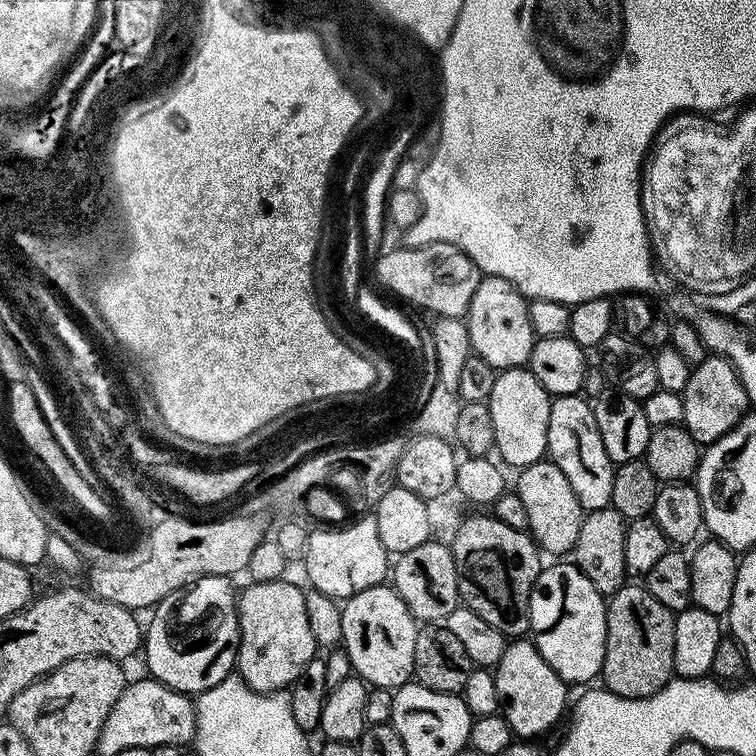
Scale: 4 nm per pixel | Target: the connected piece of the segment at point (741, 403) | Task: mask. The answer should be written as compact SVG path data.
M715 354L705 355L700 365L693 367L689 381L682 393L684 398L683 428L701 446L712 444L726 435L749 411L750 401L740 381L740 373L725 357Z

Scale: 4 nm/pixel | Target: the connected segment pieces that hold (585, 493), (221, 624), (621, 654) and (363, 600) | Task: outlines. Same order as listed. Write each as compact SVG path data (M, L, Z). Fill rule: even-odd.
M583 395L558 396L552 400L546 442L547 459L566 474L566 482L570 482L570 490L574 490L580 507L588 512L609 507L615 476L614 461L610 454L606 454L606 446L602 446L602 434L598 434L592 404Z
M203 576L195 580L193 584L186 585L185 588L174 590L167 598L161 600L159 604L151 609L152 621L146 624L146 631L142 636L142 657L144 656L145 662L148 663L147 675L151 679L157 680L160 684L165 684L176 692L199 694L218 686L218 682L222 682L227 676L233 675L234 669L237 667L236 654L240 651L240 619L236 613L238 588L235 588L232 583L233 581L227 576Z
M628 582L607 597L606 654L602 684L609 692L631 700L645 700L662 690L675 673L674 613L639 583Z
M391 586L367 588L343 601L342 648L348 651L351 671L373 689L395 690L413 679L414 642L418 621Z

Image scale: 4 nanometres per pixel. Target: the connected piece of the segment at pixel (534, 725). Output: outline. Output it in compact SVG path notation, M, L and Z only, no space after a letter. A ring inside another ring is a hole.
M513 639L497 662L494 675L502 715L517 737L536 738L532 736L550 731L559 722L568 704L569 685L545 662L531 639Z

